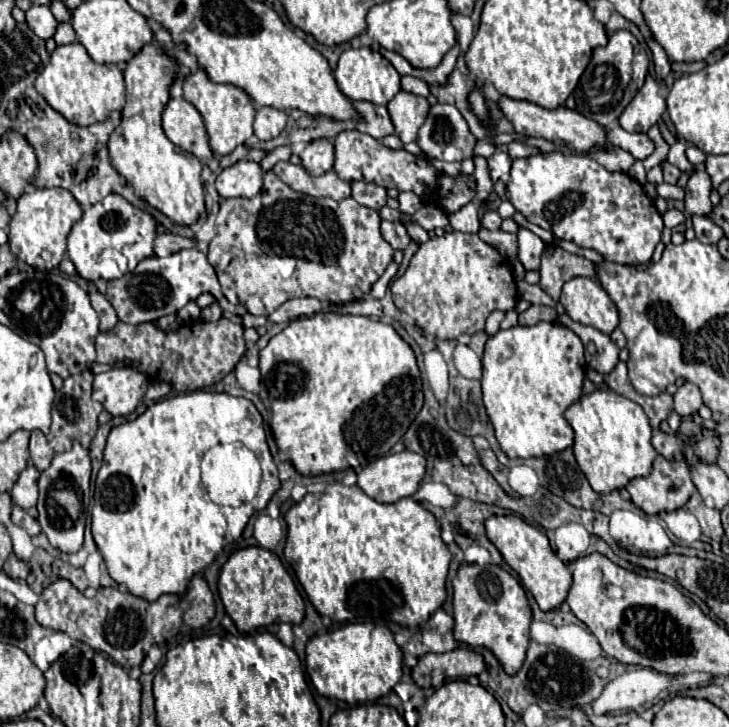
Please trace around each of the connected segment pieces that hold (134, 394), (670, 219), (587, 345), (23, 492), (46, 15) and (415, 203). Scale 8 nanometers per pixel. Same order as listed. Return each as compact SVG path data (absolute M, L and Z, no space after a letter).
M112 368L94 376L92 398L98 400L112 416L126 416L136 410L150 384L146 374L132 368Z
M675 208L666 211L662 215L662 218L663 218L664 226L670 229L676 227L681 223L684 223L686 220L684 214Z
M568 314L559 315L557 322L572 328L580 336L584 350L586 350L588 368L592 368L600 374L612 372L612 368L618 364L618 346L610 340L610 336L598 332L592 326L582 326L582 324L570 320Z
M28 462L26 470L16 480L16 486L10 490L10 498L12 498L14 506L28 510L36 504L36 500L38 500L38 484L36 484L38 476L40 476L40 472L34 468L32 462Z
M32 6L26 12L26 22L32 28L32 32L36 32L36 36L48 40L54 36L58 22L50 12L50 6Z
M400 192L398 202L400 202L400 212L404 212L408 216L412 216L414 212L418 212L418 208L422 206L422 200L416 198L414 192Z

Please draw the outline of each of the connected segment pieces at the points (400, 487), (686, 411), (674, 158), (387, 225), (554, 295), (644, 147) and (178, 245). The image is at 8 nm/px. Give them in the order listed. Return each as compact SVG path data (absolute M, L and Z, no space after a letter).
M402 450L364 466L356 484L376 502L398 502L400 498L412 496L416 492L424 472L424 456Z
M684 382L674 394L674 410L680 416L690 416L690 414L698 412L700 406L702 406L702 394L700 394L698 386L692 382Z
M675 136L676 143L670 146L667 160L677 166L682 172L693 169L693 165L688 161L685 151L686 145L680 142L679 137Z
M382 220L380 234L382 234L382 238L384 238L394 250L404 250L404 248L410 244L410 236L406 234L406 228L402 226L402 222Z
M548 244L540 264L540 288L556 302L564 282L576 276L596 278L596 264L578 254L568 256L556 244Z
M622 128L608 130L608 142L612 146L620 146L622 150L628 150L638 160L644 160L654 152L654 142L648 138L648 134L630 134Z
M158 234L154 240L154 254L168 256L182 248L194 248L194 246L196 246L196 240L188 240L188 238L174 236L174 234Z

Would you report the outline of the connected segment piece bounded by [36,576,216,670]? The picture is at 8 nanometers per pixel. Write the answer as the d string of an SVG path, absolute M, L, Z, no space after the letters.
M194 576L184 594L164 594L156 602L146 602L118 588L98 588L94 598L86 598L72 582L56 578L42 590L36 602L36 620L44 628L60 630L72 640L82 640L90 648L106 652L126 670L142 664L146 642L162 644L180 632L202 628L214 618L214 612L214 596L202 576Z

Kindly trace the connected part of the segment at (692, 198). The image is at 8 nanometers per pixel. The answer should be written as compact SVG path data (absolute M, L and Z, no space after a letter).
M694 170L694 174L690 176L688 184L684 186L684 204L686 210L690 214L698 214L698 216L708 216L708 212L712 212L712 202L710 202L710 176L704 170Z

